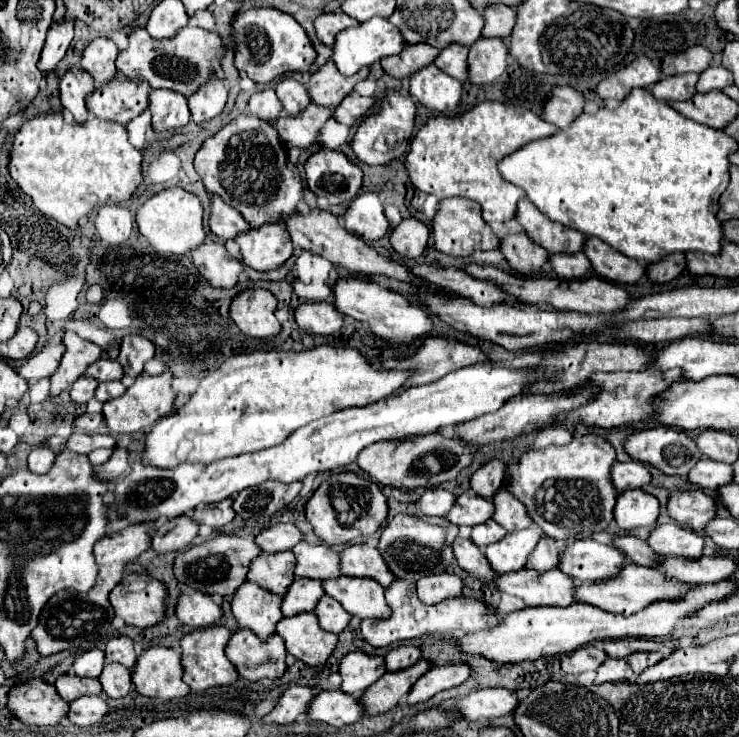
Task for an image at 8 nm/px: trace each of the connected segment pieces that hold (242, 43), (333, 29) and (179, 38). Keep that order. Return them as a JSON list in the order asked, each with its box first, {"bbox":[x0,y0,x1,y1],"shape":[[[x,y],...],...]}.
[{"bbox":[233,7,317,85],"shape":[[[255,7],[237,13],[233,21],[233,31],[237,41],[235,65],[259,85],[267,85],[273,79],[285,77],[289,73],[305,73],[317,59],[317,51],[311,39],[307,37],[305,29],[299,27],[299,23],[293,17],[273,7]]]},{"bbox":[315,13,359,47],"shape":[[[325,13],[321,17],[315,19],[315,29],[317,29],[317,37],[327,45],[333,47],[335,43],[335,35],[347,27],[357,27],[359,21],[345,15],[345,13]]]},{"bbox":[117,27,227,97],"shape":[[[135,27],[129,35],[129,47],[119,53],[117,69],[127,77],[137,81],[147,81],[153,89],[169,89],[191,97],[205,85],[213,75],[223,79],[223,73],[215,67],[227,53],[227,45],[219,33],[211,33],[199,27],[183,27],[173,39],[153,39],[143,27]]]}]

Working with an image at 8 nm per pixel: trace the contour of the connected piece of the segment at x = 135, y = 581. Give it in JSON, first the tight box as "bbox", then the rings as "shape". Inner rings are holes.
{"bbox":[109,573,167,629],"shape":[[[131,573],[109,593],[109,601],[115,615],[131,627],[147,629],[165,621],[167,589],[151,575]]]}

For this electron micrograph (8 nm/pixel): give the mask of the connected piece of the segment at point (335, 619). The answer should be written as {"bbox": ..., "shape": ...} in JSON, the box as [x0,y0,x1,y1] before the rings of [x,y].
{"bbox":[317,595,353,633],"shape":[[[323,595],[321,597],[321,603],[317,603],[317,617],[319,617],[319,623],[325,631],[329,633],[341,633],[353,615],[349,615],[339,601],[335,601],[333,597],[329,595]]]}

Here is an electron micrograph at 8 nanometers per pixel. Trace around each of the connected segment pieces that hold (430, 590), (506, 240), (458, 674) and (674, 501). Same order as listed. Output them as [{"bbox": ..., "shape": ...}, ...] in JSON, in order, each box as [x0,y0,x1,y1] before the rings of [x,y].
[{"bbox":[417,573,463,603],"shape":[[[455,573],[425,575],[417,581],[417,595],[423,603],[439,603],[463,593],[463,579]]]},{"bbox":[499,233,551,275],"shape":[[[525,233],[503,237],[499,249],[507,257],[509,265],[521,275],[533,275],[541,271],[549,263],[549,257],[551,257],[549,251],[533,243]]]},{"bbox":[407,663,469,705],"shape":[[[449,663],[449,665],[435,665],[427,673],[423,673],[417,683],[411,687],[407,695],[407,705],[415,705],[421,701],[431,699],[435,693],[461,685],[469,677],[467,663]]]},{"bbox":[669,489,717,531],"shape":[[[679,489],[669,497],[669,515],[695,531],[703,531],[717,515],[717,503],[701,489]]]}]

